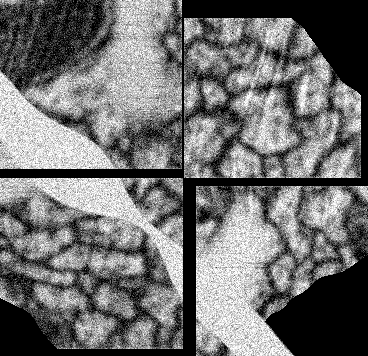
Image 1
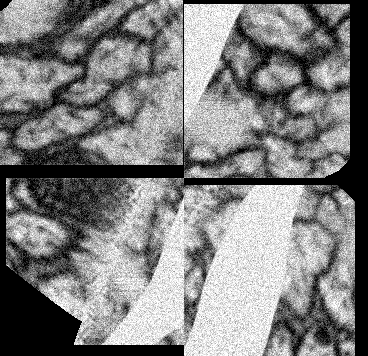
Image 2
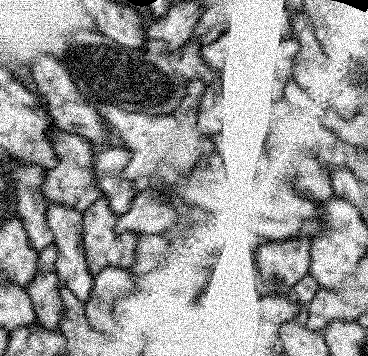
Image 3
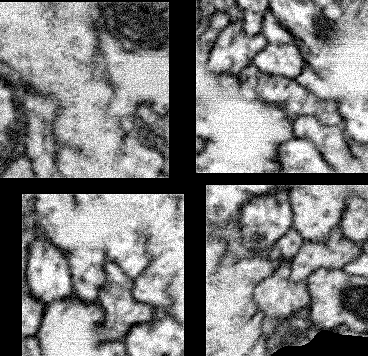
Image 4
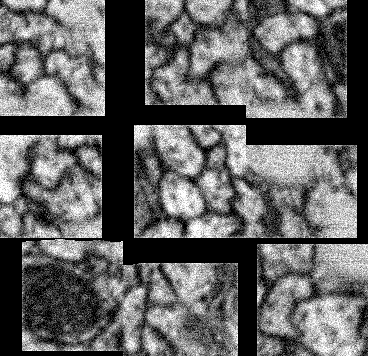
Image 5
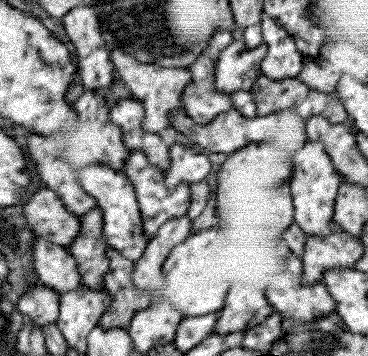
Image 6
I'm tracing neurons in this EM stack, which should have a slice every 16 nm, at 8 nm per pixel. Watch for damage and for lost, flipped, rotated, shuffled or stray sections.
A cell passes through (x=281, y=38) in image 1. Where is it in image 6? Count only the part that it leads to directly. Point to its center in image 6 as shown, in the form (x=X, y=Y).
(x=359, y=102)

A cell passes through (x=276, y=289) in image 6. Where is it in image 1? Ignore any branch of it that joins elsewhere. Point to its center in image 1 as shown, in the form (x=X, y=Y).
(x=327, y=213)

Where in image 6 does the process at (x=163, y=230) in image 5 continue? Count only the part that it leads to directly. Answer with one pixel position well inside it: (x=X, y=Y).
(x=41, y=305)

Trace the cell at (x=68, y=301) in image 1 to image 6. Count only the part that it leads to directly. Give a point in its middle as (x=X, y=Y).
(x=51, y=222)

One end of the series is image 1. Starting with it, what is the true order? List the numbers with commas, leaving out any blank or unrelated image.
1, 2, 3, 4, 5, 6

